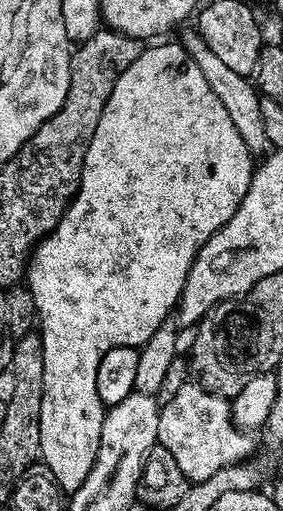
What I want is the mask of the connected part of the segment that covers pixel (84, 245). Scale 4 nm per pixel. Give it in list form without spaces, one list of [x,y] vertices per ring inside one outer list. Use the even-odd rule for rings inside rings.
[[[167,41],[156,42],[143,50],[141,57],[137,57],[137,61],[133,61],[133,65],[129,65],[129,69],[121,73],[117,85],[113,85],[113,93],[101,113],[101,121],[97,121],[97,133],[93,133],[89,153],[85,153],[85,165],[81,173],[79,191],[68,203],[66,211],[59,218],[59,224],[31,252],[25,272],[25,283],[30,287],[35,302],[37,327],[43,336],[45,373],[43,374],[43,400],[39,418],[41,425],[39,454],[42,466],[50,471],[51,476],[55,478],[55,484],[64,493],[73,493],[83,484],[85,477],[89,477],[89,469],[93,469],[93,461],[97,457],[97,449],[101,441],[101,425],[105,414],[101,397],[97,397],[97,365],[101,365],[101,357],[105,357],[105,353],[109,353],[109,349],[114,347],[136,349],[142,347],[149,341],[153,325],[163,325],[168,322],[167,314],[170,311],[172,314],[176,310],[179,294],[183,291],[195,256],[205,245],[205,241],[209,241],[209,237],[213,237],[213,233],[217,233],[217,229],[221,229],[221,225],[225,225],[225,221],[229,221],[229,217],[237,213],[237,205],[241,205],[251,180],[253,156],[245,145],[245,141],[241,141],[241,133],[237,133],[233,125],[233,117],[229,117],[225,105],[217,101],[217,93],[209,89],[209,81],[201,77],[201,69],[197,69],[190,53],[178,42],[163,42]]]

